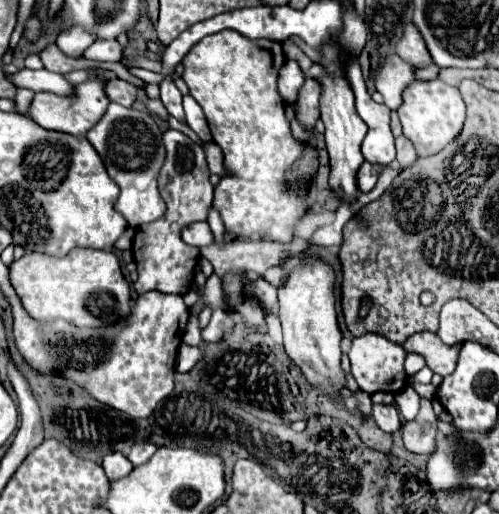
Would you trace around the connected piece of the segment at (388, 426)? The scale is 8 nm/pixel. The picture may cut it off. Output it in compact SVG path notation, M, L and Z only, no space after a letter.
M374 404L372 418L374 418L376 426L388 434L400 430L400 424L402 424L398 410L394 406L386 406L386 404Z

